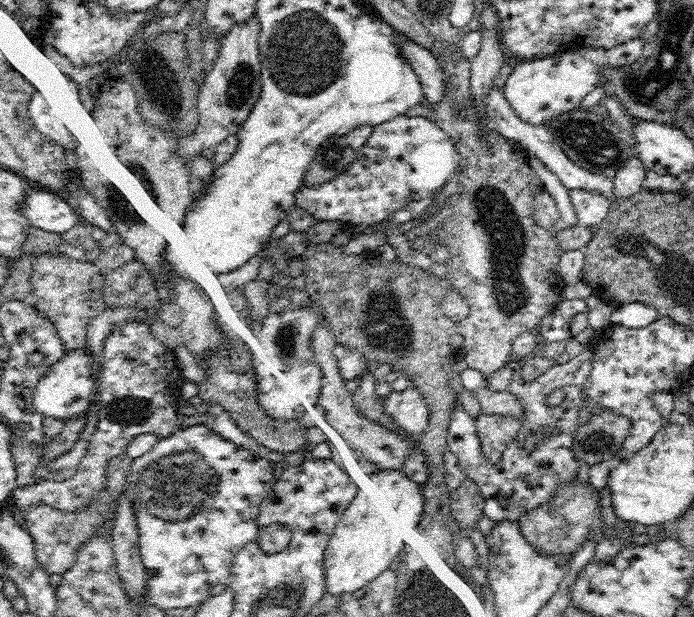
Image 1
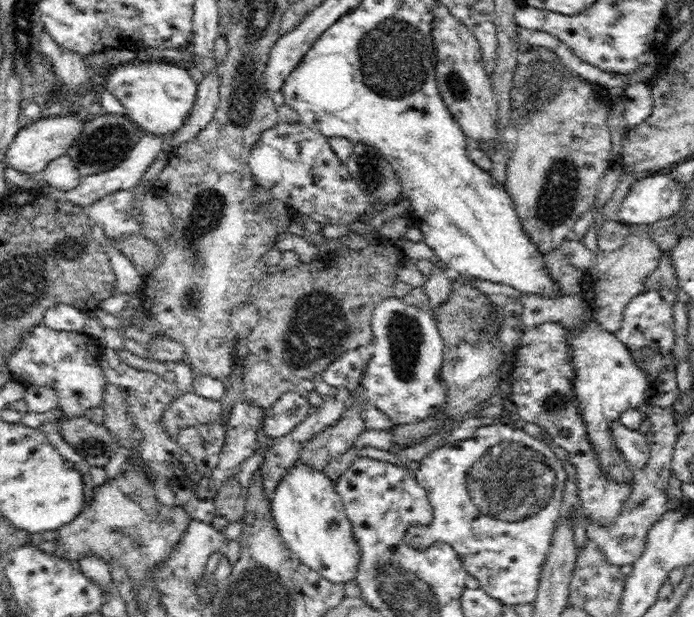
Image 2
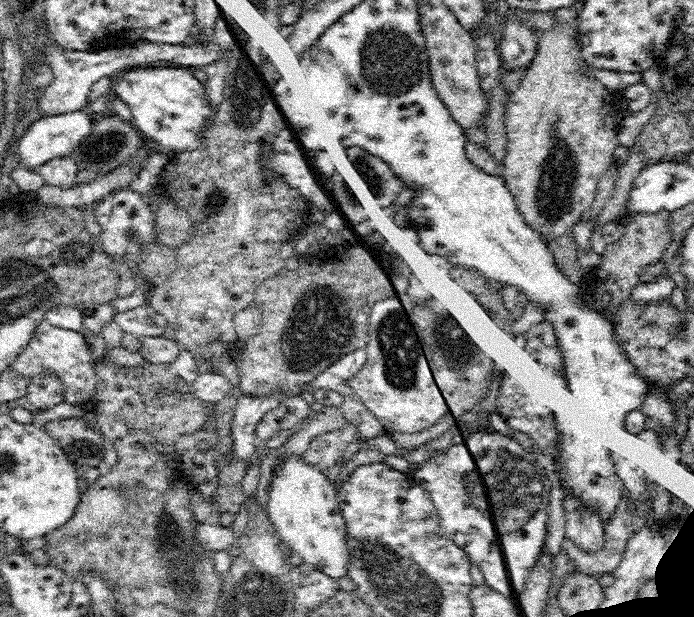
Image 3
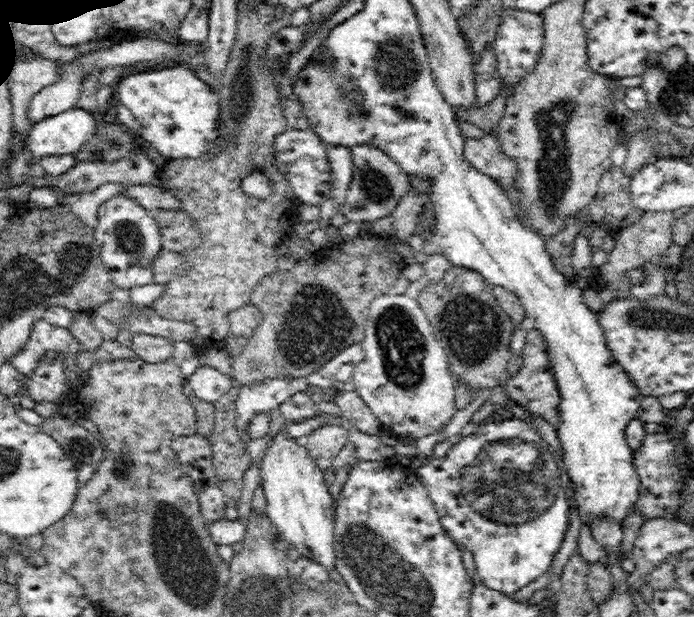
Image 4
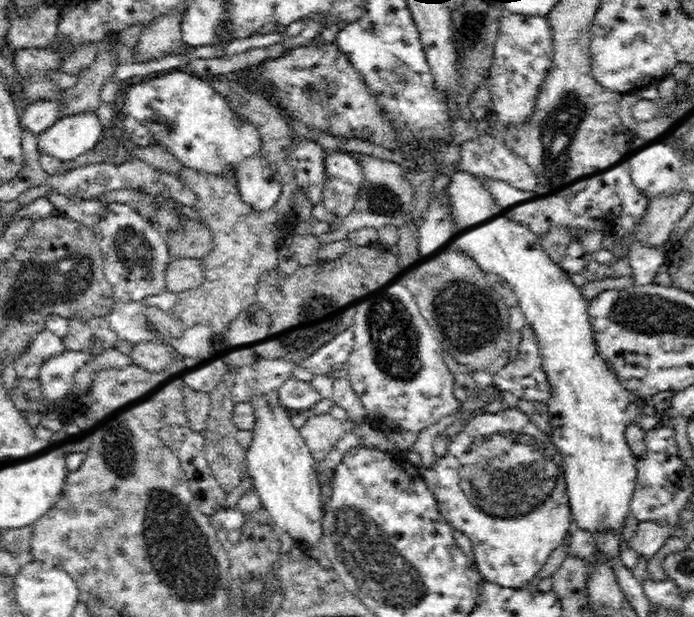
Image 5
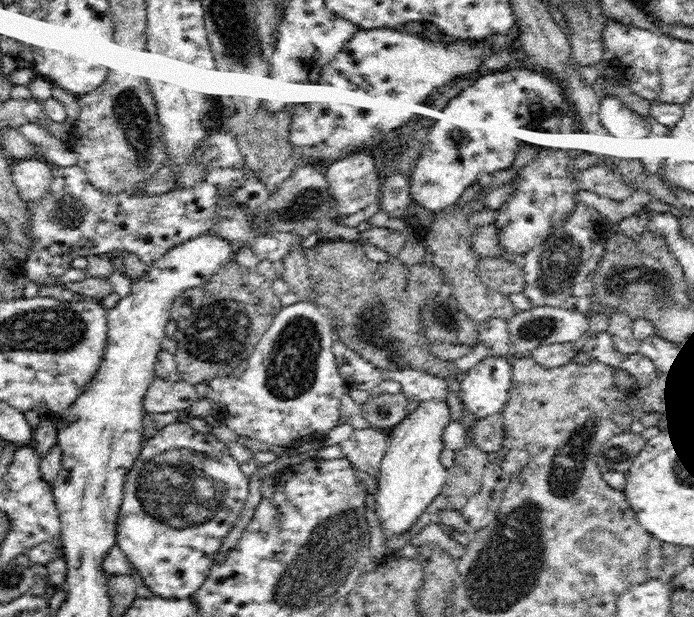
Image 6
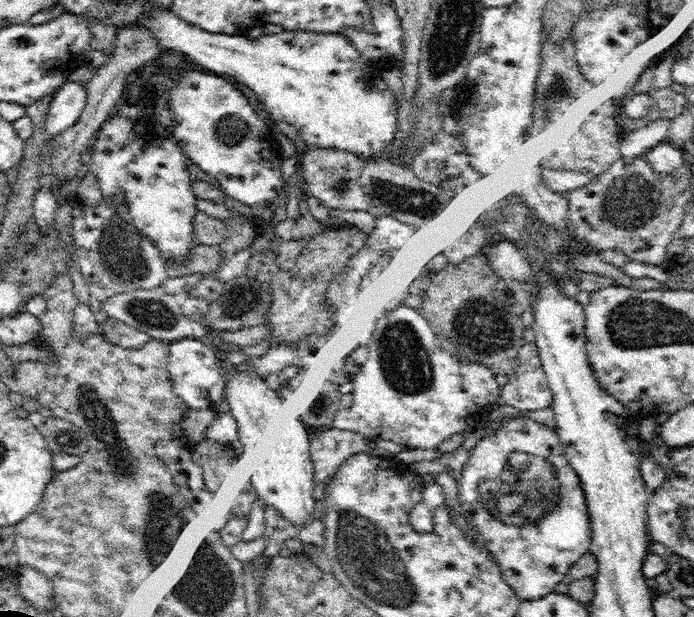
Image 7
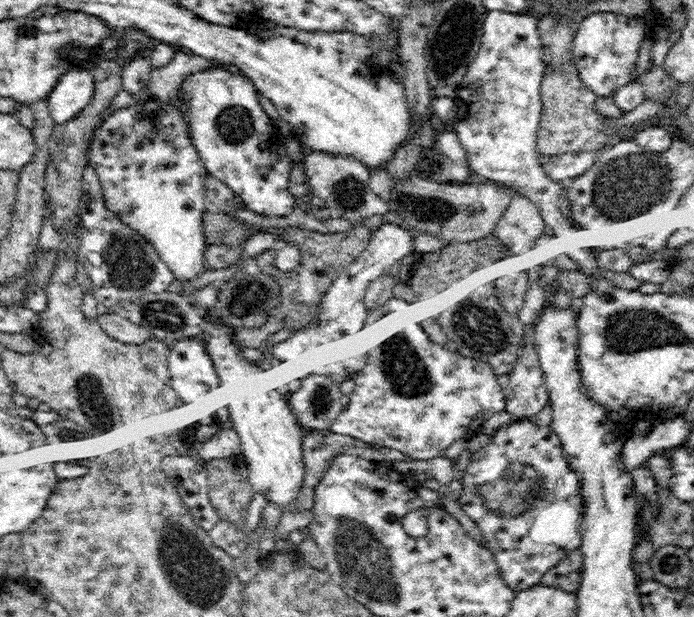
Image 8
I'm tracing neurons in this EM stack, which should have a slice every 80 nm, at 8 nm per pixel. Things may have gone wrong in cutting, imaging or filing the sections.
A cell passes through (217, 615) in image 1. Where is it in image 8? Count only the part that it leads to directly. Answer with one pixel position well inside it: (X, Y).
(540, 608)

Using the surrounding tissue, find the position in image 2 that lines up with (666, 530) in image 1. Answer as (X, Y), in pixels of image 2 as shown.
(31, 533)

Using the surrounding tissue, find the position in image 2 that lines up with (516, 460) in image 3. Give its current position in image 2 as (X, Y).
(532, 449)

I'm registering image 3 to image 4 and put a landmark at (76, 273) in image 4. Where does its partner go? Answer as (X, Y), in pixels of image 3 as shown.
(77, 274)

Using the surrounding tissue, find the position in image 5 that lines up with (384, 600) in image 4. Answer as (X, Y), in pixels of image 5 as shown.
(381, 595)

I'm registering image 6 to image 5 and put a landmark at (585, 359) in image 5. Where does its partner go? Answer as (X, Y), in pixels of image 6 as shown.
(103, 374)

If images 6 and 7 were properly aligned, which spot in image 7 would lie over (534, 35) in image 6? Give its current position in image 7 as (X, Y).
(151, 30)

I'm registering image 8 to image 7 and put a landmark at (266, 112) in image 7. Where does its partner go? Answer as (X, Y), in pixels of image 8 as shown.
(267, 107)

